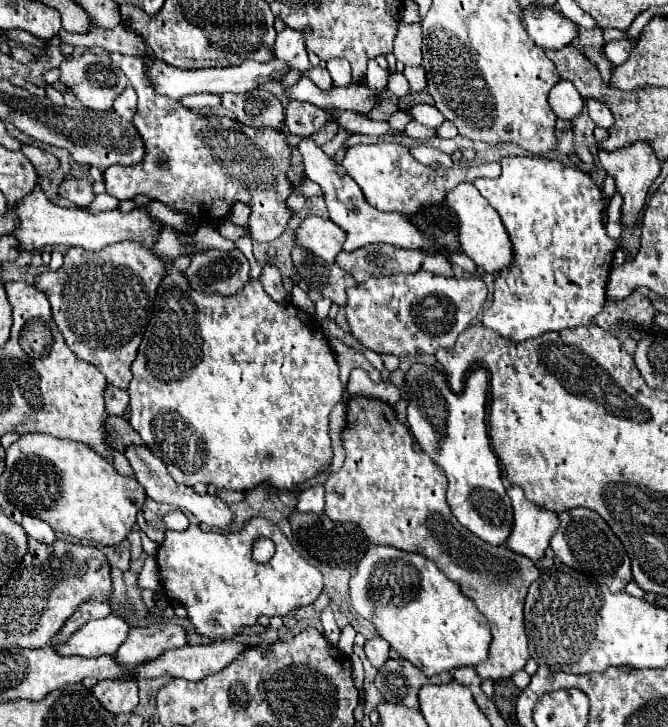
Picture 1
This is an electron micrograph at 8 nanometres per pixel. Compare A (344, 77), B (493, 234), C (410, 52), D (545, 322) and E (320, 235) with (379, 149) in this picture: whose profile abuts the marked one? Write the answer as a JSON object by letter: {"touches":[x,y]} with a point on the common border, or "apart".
{"A":"apart","B":{"touches":[455,187]},"C":"apart","D":{"touches":[490,177]},"E":"apart"}

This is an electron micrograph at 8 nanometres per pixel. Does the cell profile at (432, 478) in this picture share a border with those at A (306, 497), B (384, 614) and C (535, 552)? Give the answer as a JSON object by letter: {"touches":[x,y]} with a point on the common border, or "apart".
{"A":{"touches":[324,499]},"B":{"touches":[455,583]},"C":{"touches":[519,554]}}

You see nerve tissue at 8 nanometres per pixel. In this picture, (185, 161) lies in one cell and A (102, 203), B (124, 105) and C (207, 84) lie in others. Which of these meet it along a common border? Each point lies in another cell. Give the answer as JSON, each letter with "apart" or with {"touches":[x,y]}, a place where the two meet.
{"A":{"touches":[113,195]},"B":{"touches":[137,100]},"C":{"touches":[156,89]}}

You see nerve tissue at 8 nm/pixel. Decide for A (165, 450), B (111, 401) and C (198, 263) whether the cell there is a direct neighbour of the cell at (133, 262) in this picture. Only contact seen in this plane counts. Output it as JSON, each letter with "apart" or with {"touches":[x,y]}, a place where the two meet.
{"A":{"touches":[145,328]},"B":{"touches":[117,387]},"C":"apart"}

